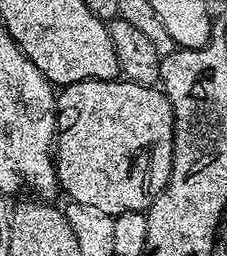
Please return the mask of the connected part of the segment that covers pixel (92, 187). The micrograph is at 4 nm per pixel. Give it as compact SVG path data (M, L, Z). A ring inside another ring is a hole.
M115 79L112 81L77 81L65 86L56 97L56 148L54 154L54 170L58 172L58 183L61 192L76 203L84 203L84 207L97 207L99 211L117 215L124 211L145 211L154 202L160 190L166 186L174 162L174 112L170 101L161 88L153 85Z

